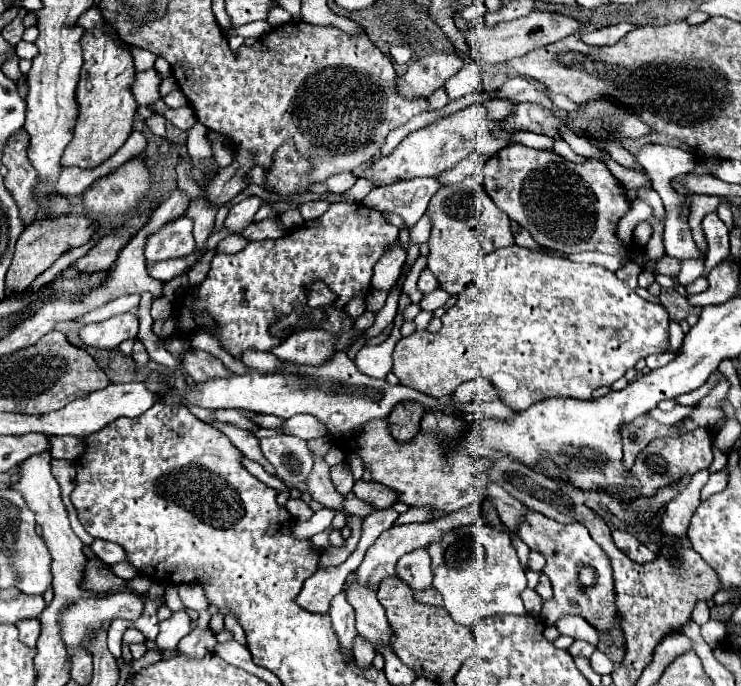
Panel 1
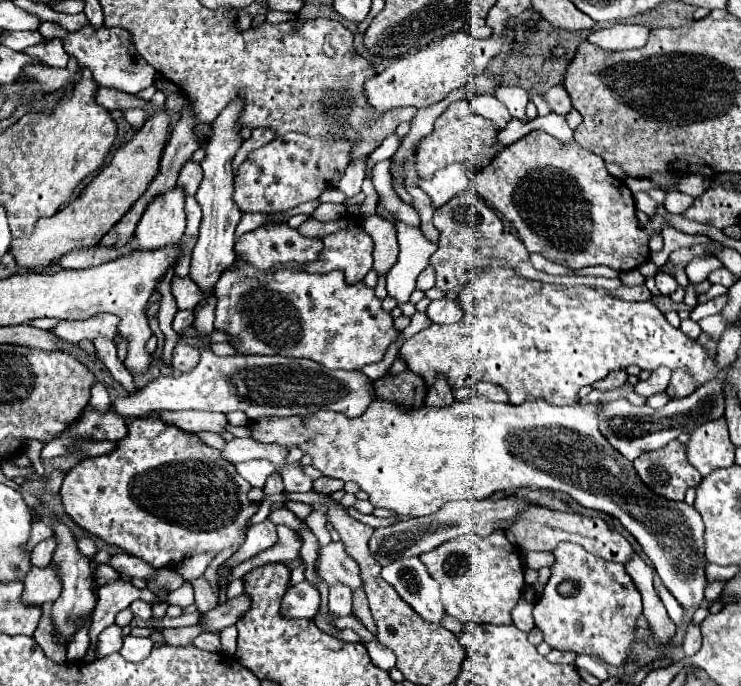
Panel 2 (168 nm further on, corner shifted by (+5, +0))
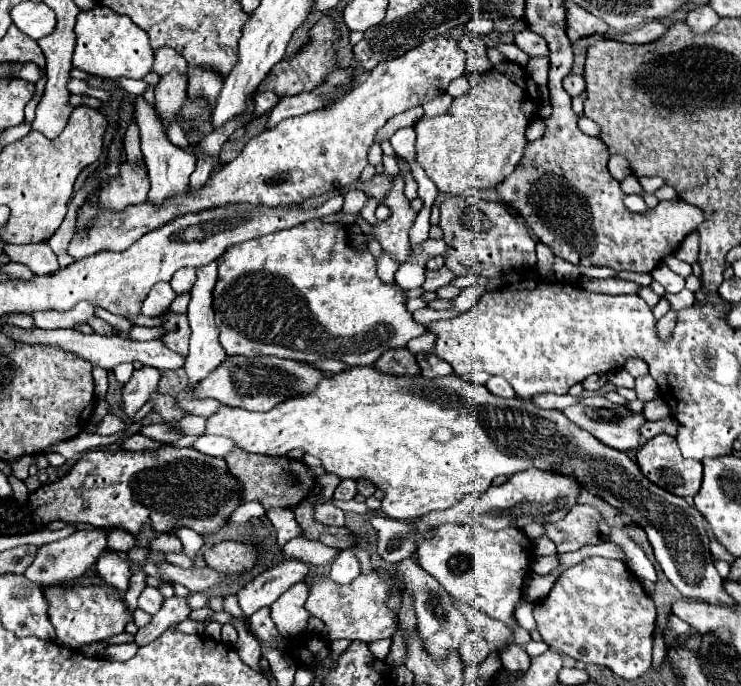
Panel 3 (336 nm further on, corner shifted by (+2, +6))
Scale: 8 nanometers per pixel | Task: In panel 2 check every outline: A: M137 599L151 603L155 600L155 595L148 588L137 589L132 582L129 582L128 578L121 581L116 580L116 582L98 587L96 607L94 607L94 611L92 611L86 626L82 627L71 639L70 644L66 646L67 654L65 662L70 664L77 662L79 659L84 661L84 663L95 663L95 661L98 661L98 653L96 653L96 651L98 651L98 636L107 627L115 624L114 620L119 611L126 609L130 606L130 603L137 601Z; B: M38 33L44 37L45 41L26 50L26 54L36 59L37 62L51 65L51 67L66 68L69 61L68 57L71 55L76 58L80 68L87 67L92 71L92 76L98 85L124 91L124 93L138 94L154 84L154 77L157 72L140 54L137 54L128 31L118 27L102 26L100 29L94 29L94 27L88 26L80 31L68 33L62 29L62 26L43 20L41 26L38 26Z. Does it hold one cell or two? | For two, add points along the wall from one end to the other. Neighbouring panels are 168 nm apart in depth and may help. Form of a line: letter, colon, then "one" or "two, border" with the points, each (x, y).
A: two, border (88, 621), (87, 637), (89, 643), (80, 659)
B: two, border (45, 40), (49, 37), (58, 37), (63, 42), (63, 48), (68, 56)

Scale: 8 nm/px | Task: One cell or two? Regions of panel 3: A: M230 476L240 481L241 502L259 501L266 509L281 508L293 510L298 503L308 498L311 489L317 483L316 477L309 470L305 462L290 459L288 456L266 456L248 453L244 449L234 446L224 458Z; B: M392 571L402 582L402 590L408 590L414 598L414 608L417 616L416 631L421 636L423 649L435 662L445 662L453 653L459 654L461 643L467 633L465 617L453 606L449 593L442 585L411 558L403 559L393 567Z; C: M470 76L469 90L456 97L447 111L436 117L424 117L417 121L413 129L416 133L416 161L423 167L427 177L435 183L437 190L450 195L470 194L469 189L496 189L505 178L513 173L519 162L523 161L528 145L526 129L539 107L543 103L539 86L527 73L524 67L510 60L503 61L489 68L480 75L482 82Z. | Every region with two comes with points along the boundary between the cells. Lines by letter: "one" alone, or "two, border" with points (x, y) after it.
A: one
B: one
C: one

